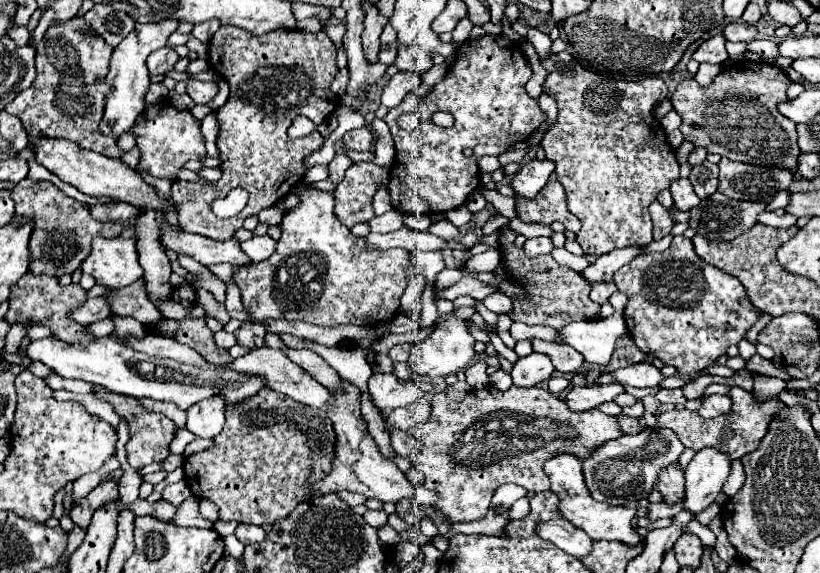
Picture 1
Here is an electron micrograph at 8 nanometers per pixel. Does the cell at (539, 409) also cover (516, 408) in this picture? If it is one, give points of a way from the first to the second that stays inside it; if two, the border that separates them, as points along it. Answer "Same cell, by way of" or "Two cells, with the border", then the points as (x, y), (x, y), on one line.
Same cell, by way of (527, 406)

